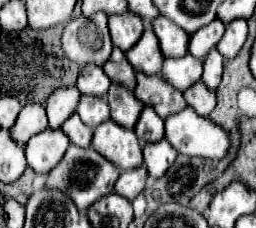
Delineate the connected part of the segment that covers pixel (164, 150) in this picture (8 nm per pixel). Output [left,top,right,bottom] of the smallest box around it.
[144,140,178,178]

